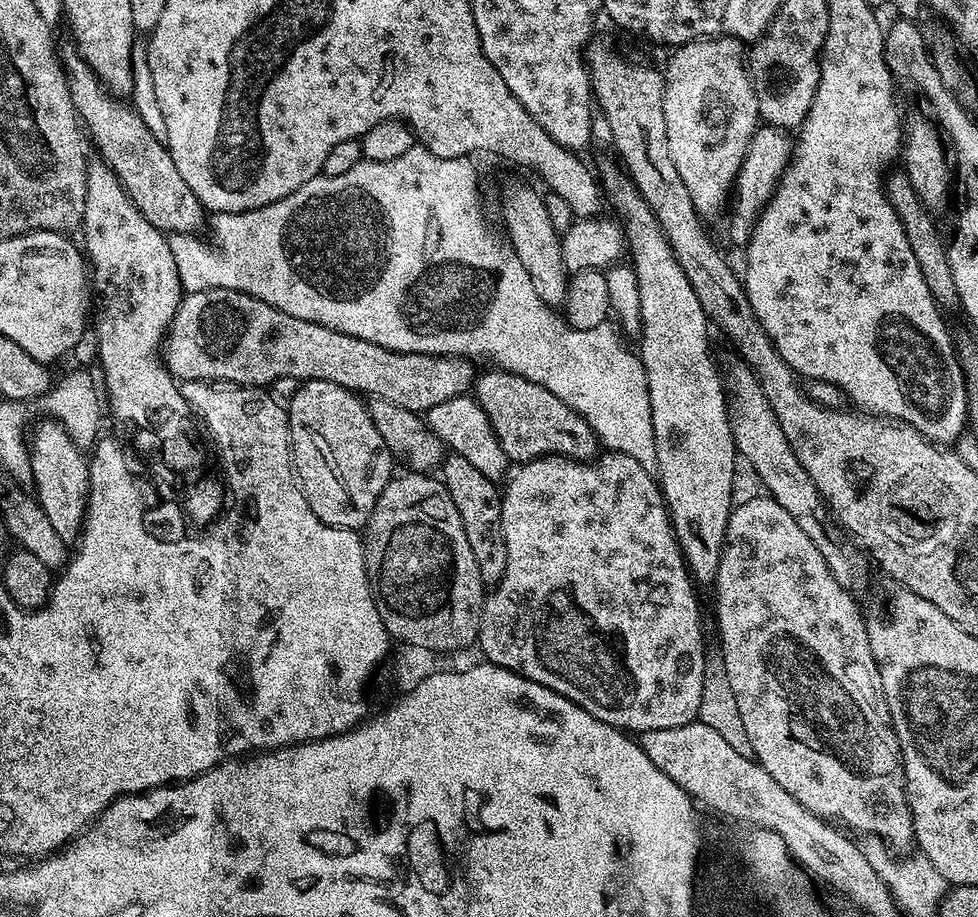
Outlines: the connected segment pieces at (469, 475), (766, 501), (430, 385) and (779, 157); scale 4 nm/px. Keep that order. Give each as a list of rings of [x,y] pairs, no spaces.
[[[455,454],[445,455],[439,469],[439,479],[443,480],[454,506],[458,510],[458,518],[462,518],[462,530],[466,530],[466,538],[470,541],[470,551],[474,553],[474,562],[478,566],[478,574],[485,586],[494,586],[506,574],[506,538],[502,538],[502,492],[497,481],[486,478],[482,470],[478,470],[466,458]]]
[[[759,494],[744,500],[733,507],[726,538],[722,546],[722,558],[718,562],[718,574],[714,591],[716,591],[716,626],[720,630],[718,651],[724,659],[726,678],[730,678],[730,690],[738,698],[738,714],[742,714],[742,726],[746,726],[746,738],[750,738],[752,756],[806,810],[827,821],[835,822],[853,833],[881,836],[885,844],[897,853],[904,854],[913,847],[916,835],[912,811],[908,805],[906,782],[904,781],[904,763],[898,746],[898,738],[894,732],[890,710],[886,706],[886,694],[882,694],[882,678],[878,674],[878,666],[874,662],[874,654],[870,650],[870,638],[864,625],[865,613],[855,604],[853,593],[847,592],[838,582],[834,582],[834,574],[830,574],[830,566],[818,554],[818,546],[810,542],[810,537],[802,531],[802,526],[790,518],[787,510],[782,510],[773,496]]]
[[[200,288],[181,299],[164,333],[164,367],[177,381],[227,382],[232,386],[268,386],[275,380],[325,380],[368,398],[386,398],[394,406],[428,413],[438,402],[465,395],[473,387],[473,361],[463,356],[431,356],[425,352],[391,352],[374,342],[330,330],[321,324],[294,318],[245,292],[229,288]]]
[[[760,126],[748,147],[742,166],[736,175],[736,182],[730,193],[730,203],[726,208],[728,216],[728,240],[732,244],[747,245],[752,227],[760,217],[760,212],[768,204],[768,200],[776,193],[782,174],[791,161],[794,144],[789,133],[783,128]]]

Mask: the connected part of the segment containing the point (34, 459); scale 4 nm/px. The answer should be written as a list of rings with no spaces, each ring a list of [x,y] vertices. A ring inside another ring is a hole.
[[[44,418],[33,432],[31,429],[28,465],[32,471],[31,483],[36,483],[34,499],[42,506],[46,518],[50,518],[50,526],[54,526],[65,546],[75,545],[88,510],[88,460],[85,453],[72,441],[60,421]]]

